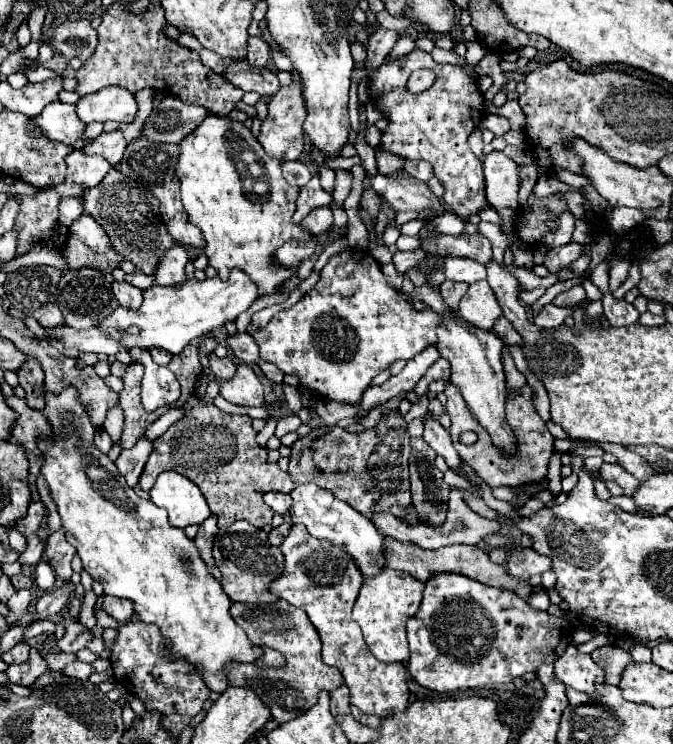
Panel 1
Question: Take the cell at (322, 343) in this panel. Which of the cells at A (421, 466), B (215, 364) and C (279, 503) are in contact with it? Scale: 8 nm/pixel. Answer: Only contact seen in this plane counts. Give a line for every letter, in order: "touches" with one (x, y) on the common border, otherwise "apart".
A: apart
B: apart
C: apart

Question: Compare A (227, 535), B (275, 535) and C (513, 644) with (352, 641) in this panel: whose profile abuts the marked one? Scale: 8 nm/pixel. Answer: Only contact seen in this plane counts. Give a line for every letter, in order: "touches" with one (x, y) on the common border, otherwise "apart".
A: touches (278, 576)
B: touches (286, 535)
C: touches (407, 672)

